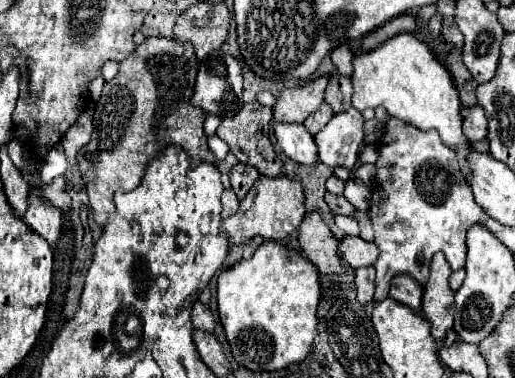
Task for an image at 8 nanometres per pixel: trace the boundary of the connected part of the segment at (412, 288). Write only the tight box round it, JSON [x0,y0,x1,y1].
[389,275,423,311]

